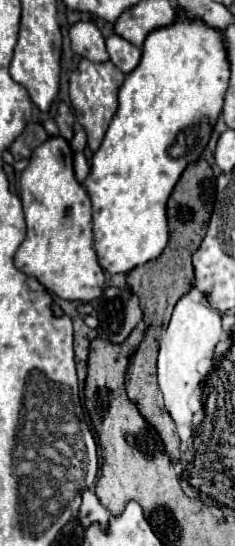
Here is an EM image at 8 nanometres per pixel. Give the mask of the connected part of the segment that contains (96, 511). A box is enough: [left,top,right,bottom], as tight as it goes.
[78,490,110,526]

